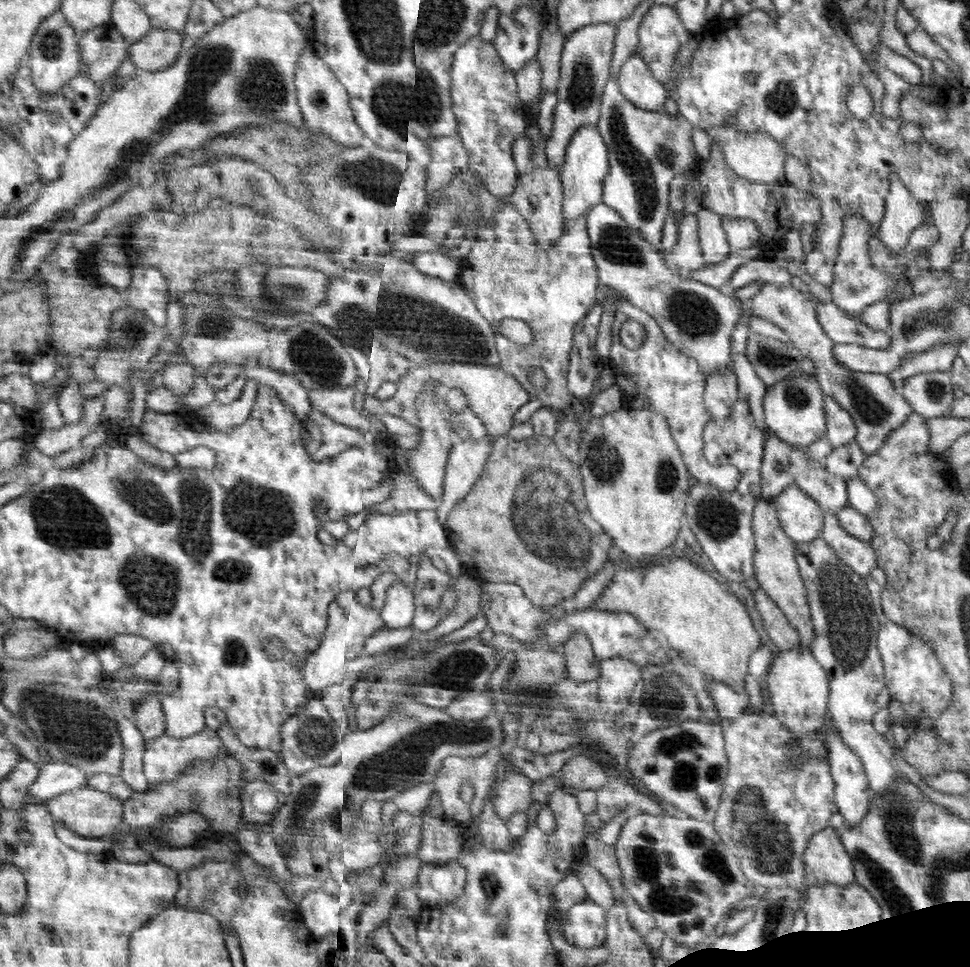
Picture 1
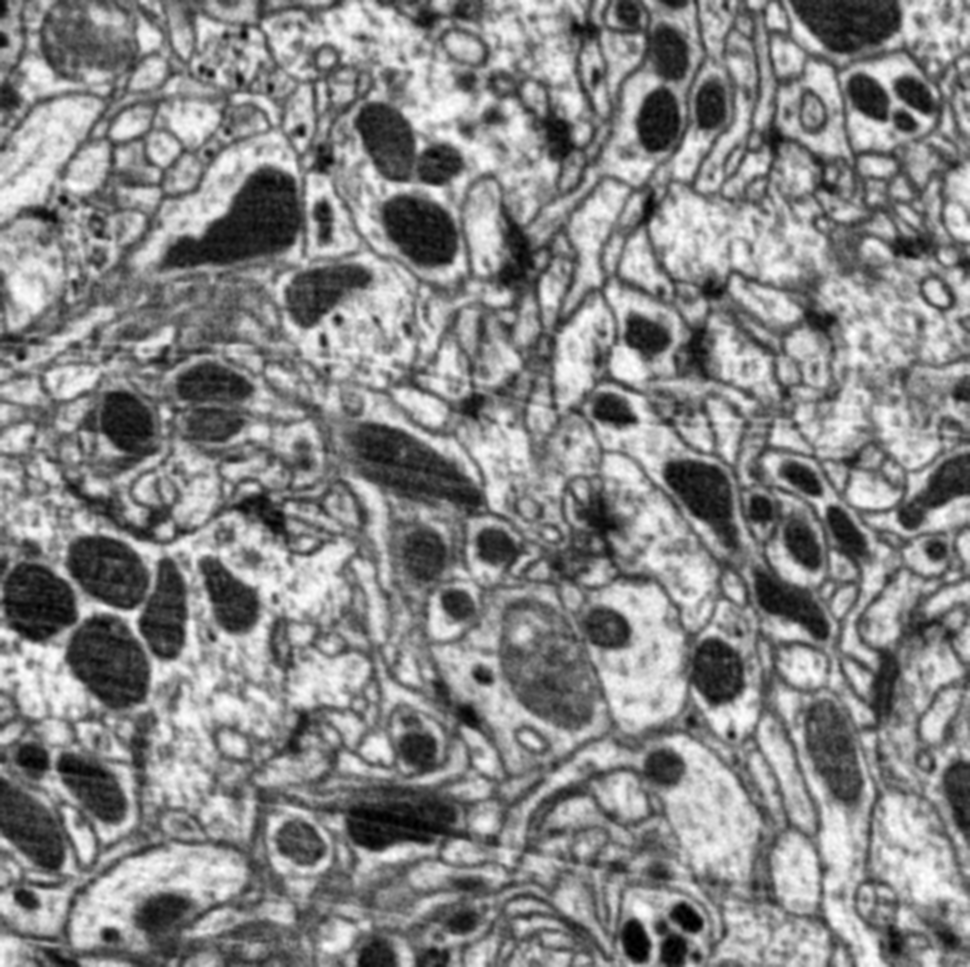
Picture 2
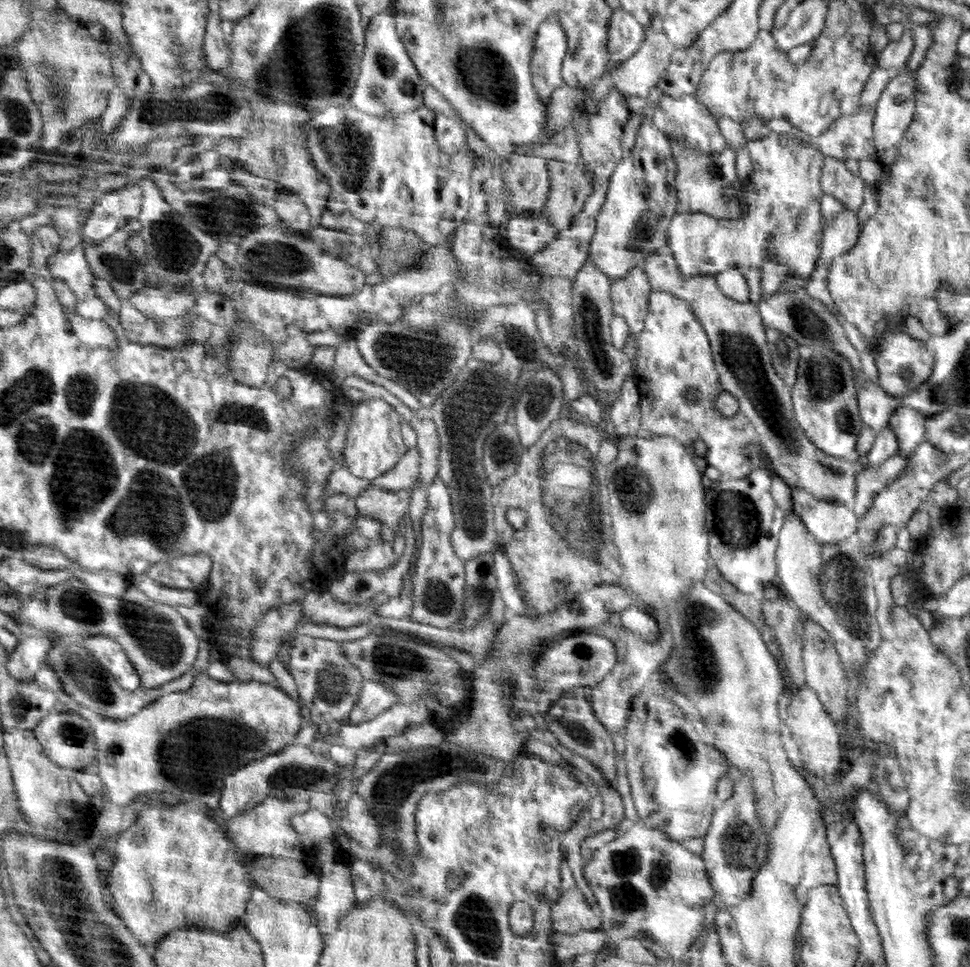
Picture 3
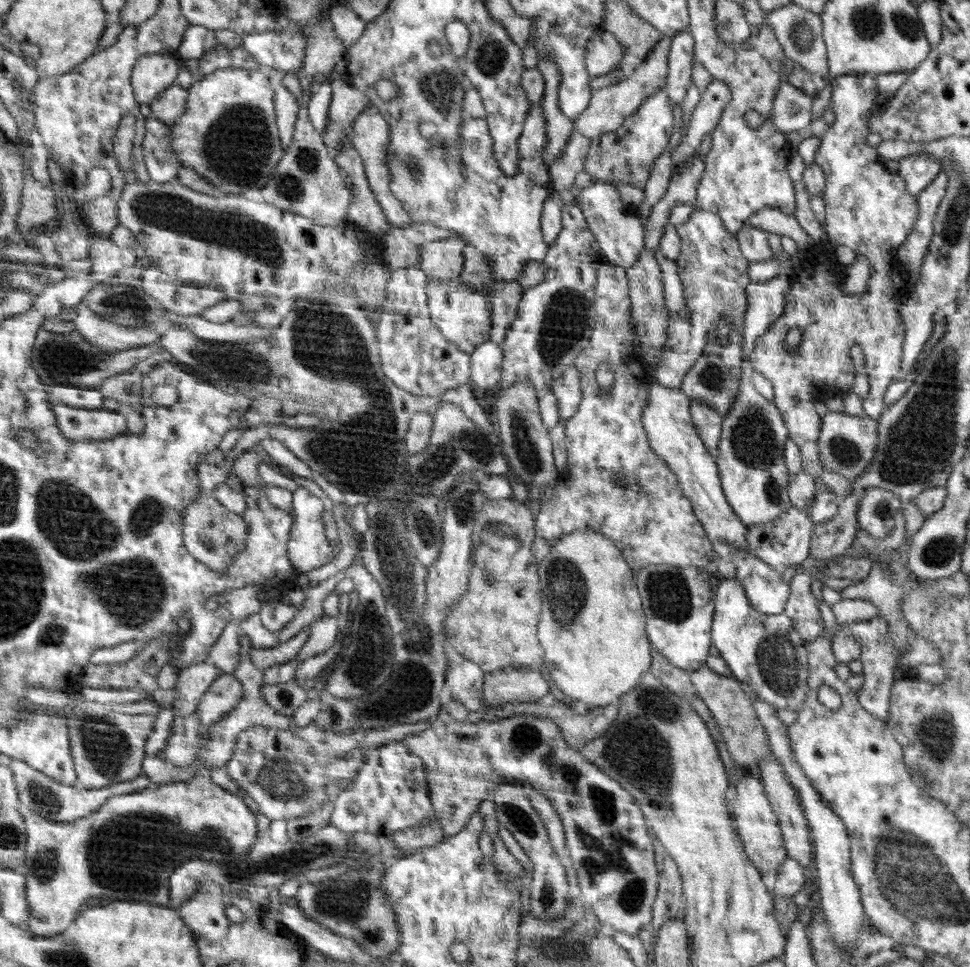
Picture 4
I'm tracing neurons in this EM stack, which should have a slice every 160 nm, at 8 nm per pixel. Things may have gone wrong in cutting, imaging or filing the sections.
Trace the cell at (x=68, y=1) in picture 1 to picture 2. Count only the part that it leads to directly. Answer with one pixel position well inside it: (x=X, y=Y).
(x=134, y=122)

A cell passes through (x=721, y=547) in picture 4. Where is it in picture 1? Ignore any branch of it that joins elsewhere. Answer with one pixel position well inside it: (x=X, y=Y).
(x=802, y=519)

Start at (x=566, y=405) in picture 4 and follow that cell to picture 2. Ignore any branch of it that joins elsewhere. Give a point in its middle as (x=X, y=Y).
(x=497, y=437)

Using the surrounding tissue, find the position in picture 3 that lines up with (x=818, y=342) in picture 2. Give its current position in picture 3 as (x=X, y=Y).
(x=854, y=195)

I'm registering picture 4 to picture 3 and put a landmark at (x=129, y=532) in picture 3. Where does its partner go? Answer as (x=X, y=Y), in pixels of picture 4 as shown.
(x=64, y=633)

